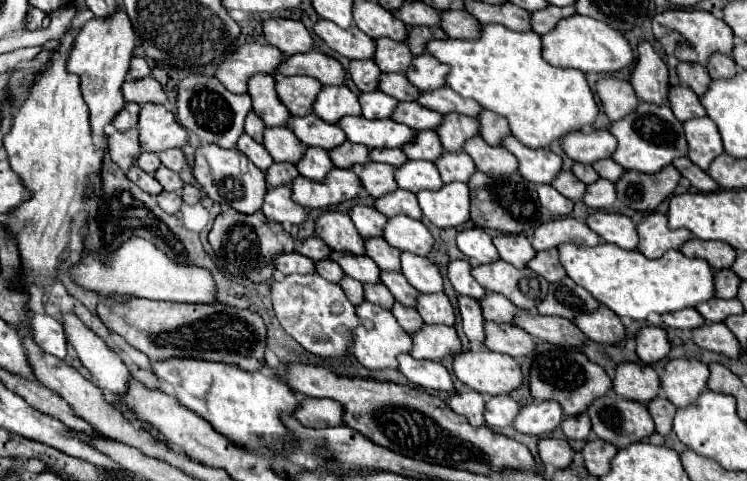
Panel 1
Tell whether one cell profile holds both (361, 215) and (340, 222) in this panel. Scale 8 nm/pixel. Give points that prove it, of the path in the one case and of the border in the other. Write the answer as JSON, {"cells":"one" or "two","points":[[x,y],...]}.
{"cells":"two","points":[[348,213],[351,217],[351,220],[353,221],[353,224],[355,224],[355,226],[357,227],[359,234],[361,234],[361,236],[365,239]]}

